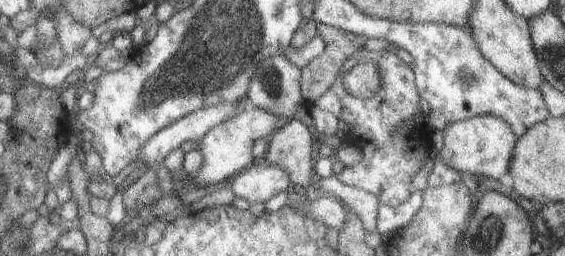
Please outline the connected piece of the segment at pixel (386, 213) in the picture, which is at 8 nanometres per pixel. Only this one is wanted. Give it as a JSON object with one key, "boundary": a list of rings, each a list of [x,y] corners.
{"boundary":[[[412,189],[406,200],[398,206],[391,207],[379,203],[375,231],[381,235],[401,229],[418,211],[421,204],[422,191],[418,189]]]}

